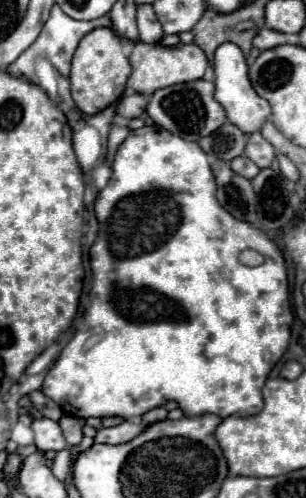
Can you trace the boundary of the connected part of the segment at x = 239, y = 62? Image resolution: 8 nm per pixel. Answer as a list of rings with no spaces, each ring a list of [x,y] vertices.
[[[222,43],[214,53],[214,63],[212,65],[214,65],[214,75],[216,75],[216,79],[214,79],[214,85],[216,85],[214,97],[224,107],[230,123],[234,123],[244,133],[258,131],[262,127],[262,123],[270,117],[272,111],[270,111],[268,101],[264,101],[252,89],[252,83],[250,83],[250,77],[248,77],[248,63],[246,63],[246,57],[244,57],[242,49],[236,43]]]

